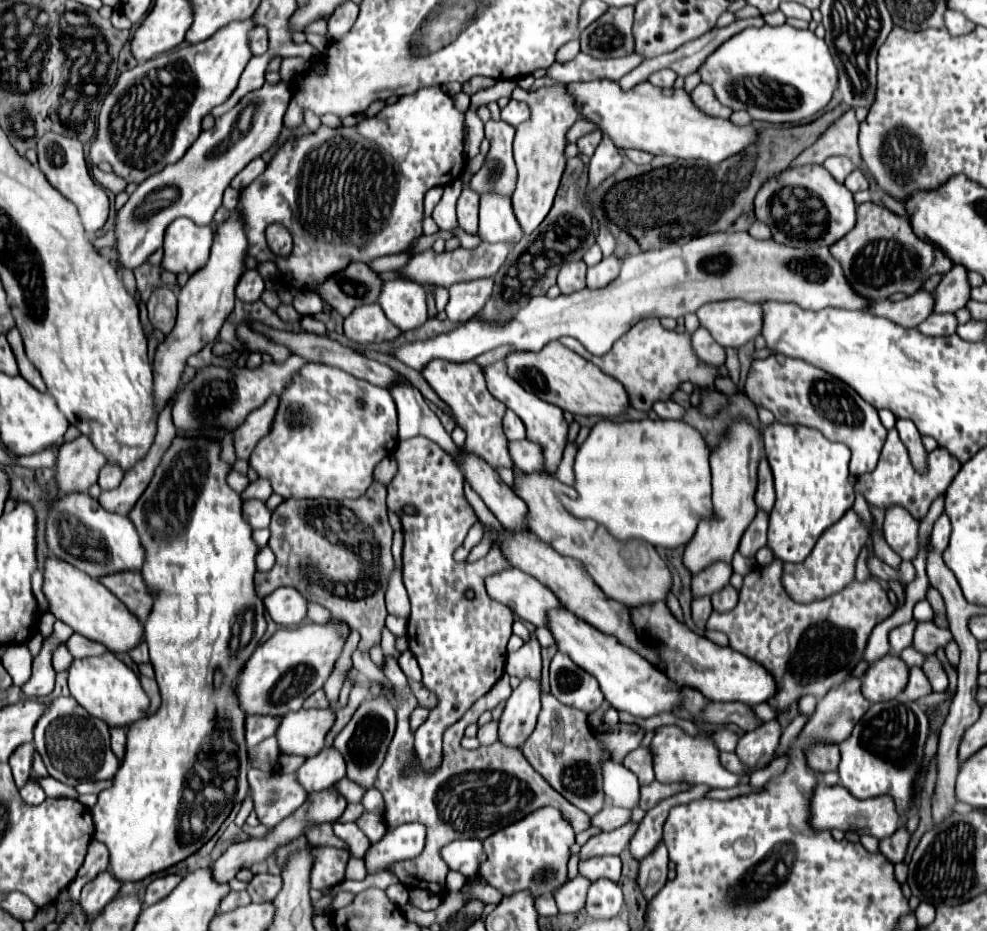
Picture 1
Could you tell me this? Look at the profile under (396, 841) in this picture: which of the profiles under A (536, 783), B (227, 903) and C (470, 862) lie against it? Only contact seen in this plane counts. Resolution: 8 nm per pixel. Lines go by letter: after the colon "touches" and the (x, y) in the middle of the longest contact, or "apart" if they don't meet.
A: touches (425, 841)
B: apart
C: apart

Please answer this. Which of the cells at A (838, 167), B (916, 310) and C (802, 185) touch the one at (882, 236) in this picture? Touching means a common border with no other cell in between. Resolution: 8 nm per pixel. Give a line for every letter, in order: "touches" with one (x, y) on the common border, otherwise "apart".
A: apart
B: touches (878, 299)
C: touches (850, 230)

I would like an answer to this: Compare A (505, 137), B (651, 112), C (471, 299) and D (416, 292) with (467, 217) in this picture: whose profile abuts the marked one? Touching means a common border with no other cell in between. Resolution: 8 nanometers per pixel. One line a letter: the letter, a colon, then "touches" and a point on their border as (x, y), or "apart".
A: touches (473, 189)
B: apart
C: apart
D: apart

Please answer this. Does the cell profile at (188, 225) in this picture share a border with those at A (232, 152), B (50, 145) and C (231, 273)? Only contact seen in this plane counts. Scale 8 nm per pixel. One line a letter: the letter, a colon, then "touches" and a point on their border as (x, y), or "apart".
A: touches (179, 217)
B: apart
C: touches (207, 255)

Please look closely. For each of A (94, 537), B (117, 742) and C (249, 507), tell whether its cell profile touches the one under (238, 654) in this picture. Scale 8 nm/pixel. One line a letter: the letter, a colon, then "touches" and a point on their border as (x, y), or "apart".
A: touches (140, 541)
B: touches (125, 743)
C: touches (245, 517)

